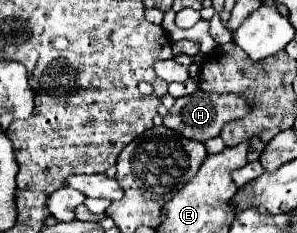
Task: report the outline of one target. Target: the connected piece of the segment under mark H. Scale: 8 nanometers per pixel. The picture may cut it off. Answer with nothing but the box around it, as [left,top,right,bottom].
[163,91,247,141]

